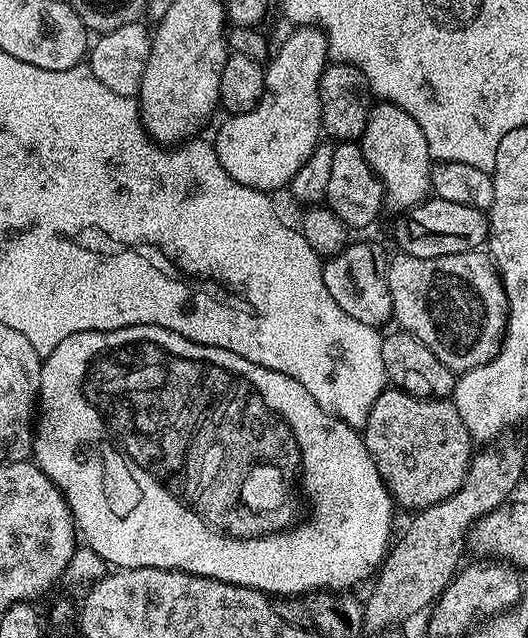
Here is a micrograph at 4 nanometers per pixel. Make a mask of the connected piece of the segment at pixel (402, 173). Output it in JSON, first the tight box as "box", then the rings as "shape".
{"box":[361,101,433,211],"shape":[[[387,101],[372,104],[361,138],[361,148],[369,167],[381,179],[388,210],[406,211],[412,205],[420,205],[427,200],[432,192],[433,158],[429,151],[429,143],[421,127],[417,127],[417,119],[413,119],[413,115],[401,111],[401,107],[390,105]]]}

